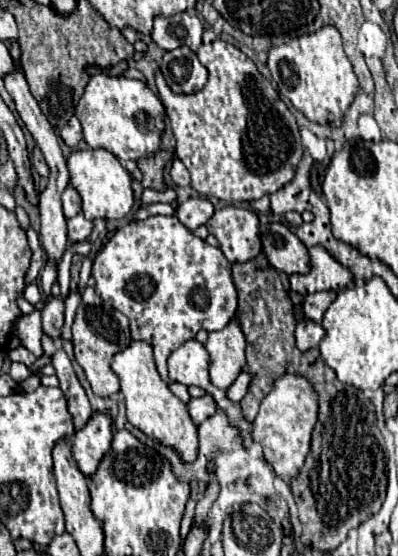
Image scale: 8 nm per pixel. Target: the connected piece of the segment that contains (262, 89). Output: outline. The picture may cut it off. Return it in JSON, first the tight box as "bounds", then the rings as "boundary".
{"bounds":[156,39,302,201],"boundary":[[[216,39],[200,47],[200,61],[208,69],[208,83],[192,93],[180,95],[166,87],[164,75],[156,71],[156,87],[166,105],[170,127],[176,137],[176,157],[186,165],[192,175],[192,187],[204,197],[218,197],[222,201],[254,201],[262,195],[270,195],[292,181],[296,165],[302,157],[300,129],[294,115],[280,101],[272,83],[262,77],[256,65],[232,43]]]}

